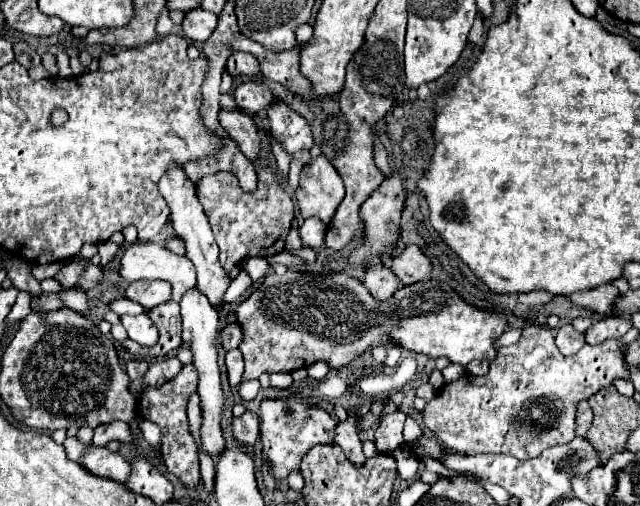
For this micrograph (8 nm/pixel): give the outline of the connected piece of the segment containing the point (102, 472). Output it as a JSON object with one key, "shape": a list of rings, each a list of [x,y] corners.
{"shape":[[[78,430],[76,438],[80,444],[86,444],[86,456],[82,456],[80,464],[90,474],[100,478],[110,478],[116,482],[124,482],[130,476],[130,464],[122,462],[122,456],[118,452],[108,452],[106,448],[86,442],[86,430]]]}

